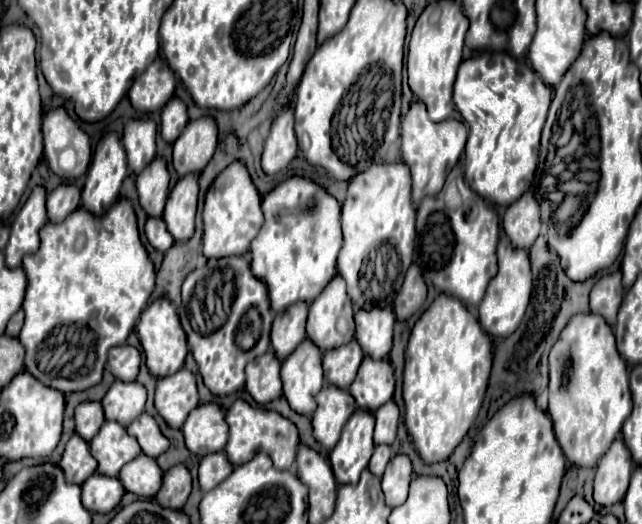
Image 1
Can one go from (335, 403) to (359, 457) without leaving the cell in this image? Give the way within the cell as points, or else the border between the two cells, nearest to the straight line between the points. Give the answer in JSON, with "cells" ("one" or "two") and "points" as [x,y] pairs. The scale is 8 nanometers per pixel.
{"cells":"two","points":[[327,454],[335,450],[343,434],[344,426],[347,425],[348,420],[352,417],[352,414],[355,414],[357,409]]}

